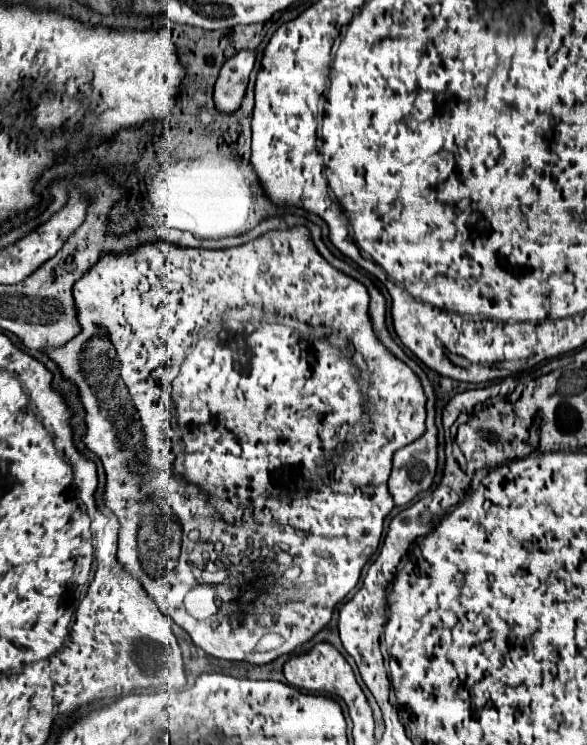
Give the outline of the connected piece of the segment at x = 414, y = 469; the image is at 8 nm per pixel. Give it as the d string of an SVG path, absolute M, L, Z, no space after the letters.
M428 415L426 433L422 435L422 439L418 439L418 443L410 443L408 447L396 451L396 455L394 455L394 467L392 467L390 481L388 481L388 489L390 489L390 495L394 497L394 503L404 507L418 493L428 491L434 483L436 471L438 471L438 429L436 429L436 417Z

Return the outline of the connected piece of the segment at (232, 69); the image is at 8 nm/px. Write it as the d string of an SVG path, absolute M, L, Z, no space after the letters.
M244 49L224 63L214 87L214 101L220 111L234 111L236 107L240 107L254 61L256 61L256 51Z

